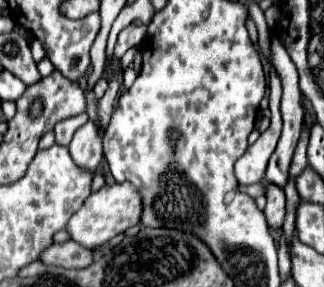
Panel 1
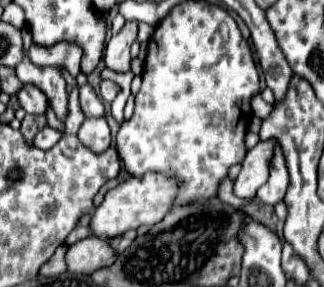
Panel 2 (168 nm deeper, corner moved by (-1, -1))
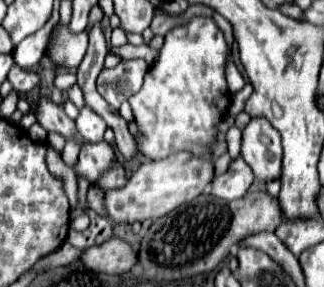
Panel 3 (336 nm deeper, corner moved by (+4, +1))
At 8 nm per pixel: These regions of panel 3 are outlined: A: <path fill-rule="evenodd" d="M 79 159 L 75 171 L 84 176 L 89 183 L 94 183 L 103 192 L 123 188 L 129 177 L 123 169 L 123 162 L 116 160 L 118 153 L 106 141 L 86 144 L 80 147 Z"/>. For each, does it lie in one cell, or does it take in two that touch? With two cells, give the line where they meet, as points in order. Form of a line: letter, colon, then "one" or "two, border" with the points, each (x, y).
A: two, border (116, 160), (105, 172), (95, 183)

